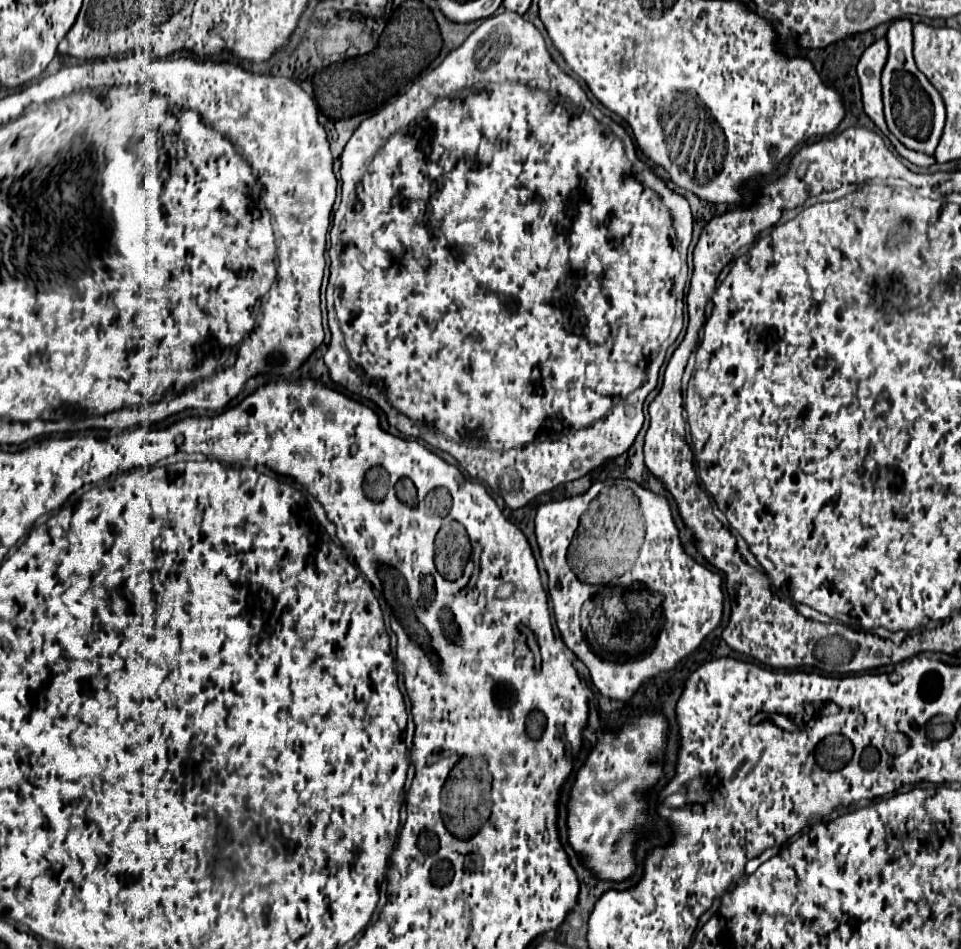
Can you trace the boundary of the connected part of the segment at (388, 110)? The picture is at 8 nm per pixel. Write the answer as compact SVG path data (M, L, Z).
M505 11L501 15L493 15L487 17L469 37L467 41L457 47L455 51L451 51L443 63L439 67L435 67L431 73L423 75L417 83L413 83L413 87L403 93L399 99L383 105L377 113L373 113L371 117L367 117L351 135L351 139L347 141L343 155L341 155L341 203L339 209L335 212L330 229L331 243L343 243L343 253L341 253L341 265L339 265L339 275L337 275L337 287L339 287L339 303L335 305L335 315L339 317L339 327L341 331L353 331L353 341L357 351L349 353L347 345L343 349L341 345L341 337L339 333L333 333L331 343L327 347L325 353L325 365L329 369L329 377L333 383L341 385L343 389L361 395L369 401L373 401L387 417L387 421L397 427L403 435L409 437L419 437L425 443L429 443L435 449L447 451L449 455L453 455L457 459L457 463L473 477L479 479L483 483L487 483L495 493L499 493L505 501L505 505L509 509L519 509L525 507L531 499L535 499L541 493L547 493L563 483L581 479L583 475L591 473L593 469L597 469L599 465L603 465L605 461L617 459L619 455L623 455L635 441L637 433L641 431L643 425L643 401L645 397L655 389L657 385L657 371L661 369L665 360L666 351L671 346L683 329L683 314L685 287L681 287L679 295L675 291L675 285L681 283L685 285L687 281L687 251L689 243L691 243L691 229L693 229L693 215L687 199L675 191L671 191L667 187L667 183L655 175L655 171L645 163L637 159L635 153L635 145L629 137L627 131L623 131L621 125L617 125L611 117L605 117L603 113L599 113L599 109L589 101L587 93L583 91L583 87L569 77L549 55L547 47L545 47L545 39L543 35L537 31L537 27L531 21L525 21L521 15Z

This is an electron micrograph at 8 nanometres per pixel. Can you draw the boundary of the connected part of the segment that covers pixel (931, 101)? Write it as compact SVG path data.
M899 19L893 21L887 31L887 45L889 57L883 67L883 107L885 107L885 121L889 131L909 149L933 155L941 131L945 125L945 105L937 89L929 83L929 79L917 69L913 61L913 35L911 35L911 21Z

